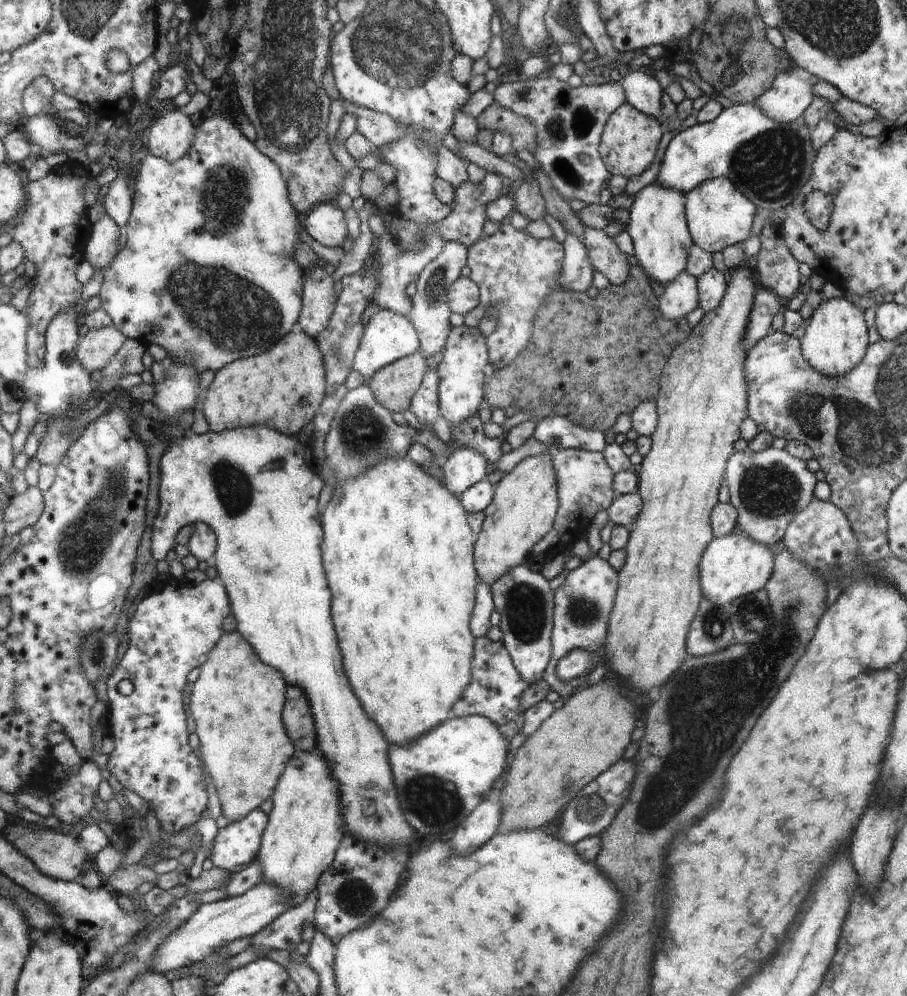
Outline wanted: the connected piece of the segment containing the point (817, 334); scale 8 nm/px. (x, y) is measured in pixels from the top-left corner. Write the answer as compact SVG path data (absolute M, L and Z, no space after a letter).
M846 296L824 299L823 304L811 316L804 331L803 355L808 364L822 376L844 376L852 372L867 356L868 334L862 310L858 310Z

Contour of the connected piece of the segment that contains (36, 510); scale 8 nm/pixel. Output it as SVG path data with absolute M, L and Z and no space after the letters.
M30 486L26 492L16 494L6 510L4 520L8 522L8 534L14 539L28 527L35 526L46 508L45 492L37 486Z

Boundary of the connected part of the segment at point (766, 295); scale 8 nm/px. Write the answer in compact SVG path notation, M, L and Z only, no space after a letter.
M757 287L752 312L748 318L748 328L742 338L742 346L746 352L754 348L758 341L769 333L773 318L780 308L780 299L773 292Z

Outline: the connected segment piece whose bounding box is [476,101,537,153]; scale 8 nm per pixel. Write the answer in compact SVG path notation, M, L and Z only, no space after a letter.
M494 101L477 118L478 130L490 129L495 132L510 134L514 152L518 150L536 150L537 130L534 123L527 118L518 116L510 108L504 108Z

